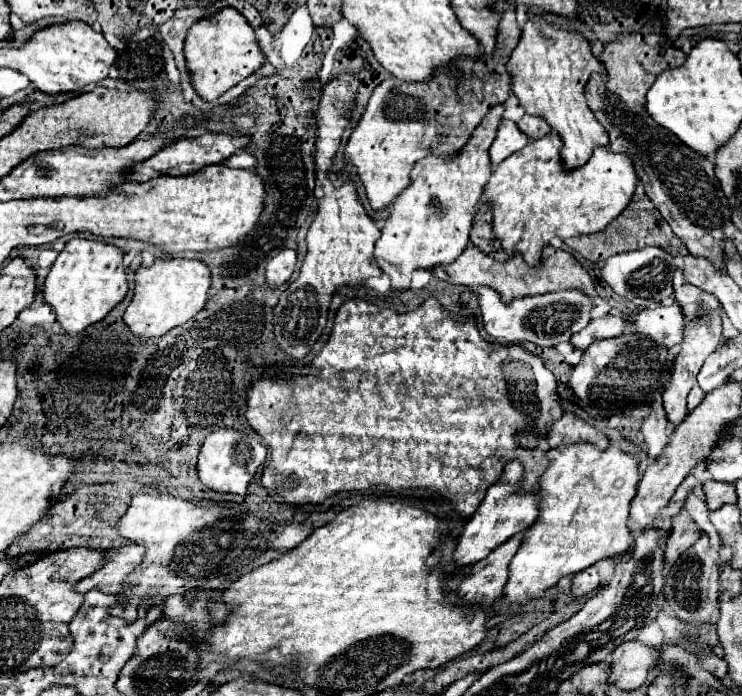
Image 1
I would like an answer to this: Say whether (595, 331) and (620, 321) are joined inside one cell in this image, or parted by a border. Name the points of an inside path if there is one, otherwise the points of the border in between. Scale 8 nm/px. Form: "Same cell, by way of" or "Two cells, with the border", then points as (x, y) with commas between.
Same cell, by way of (607, 328)

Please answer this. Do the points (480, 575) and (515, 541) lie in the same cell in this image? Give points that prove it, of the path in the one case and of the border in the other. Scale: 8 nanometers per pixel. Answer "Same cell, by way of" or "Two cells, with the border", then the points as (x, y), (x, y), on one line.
Same cell, by way of (500, 562)

